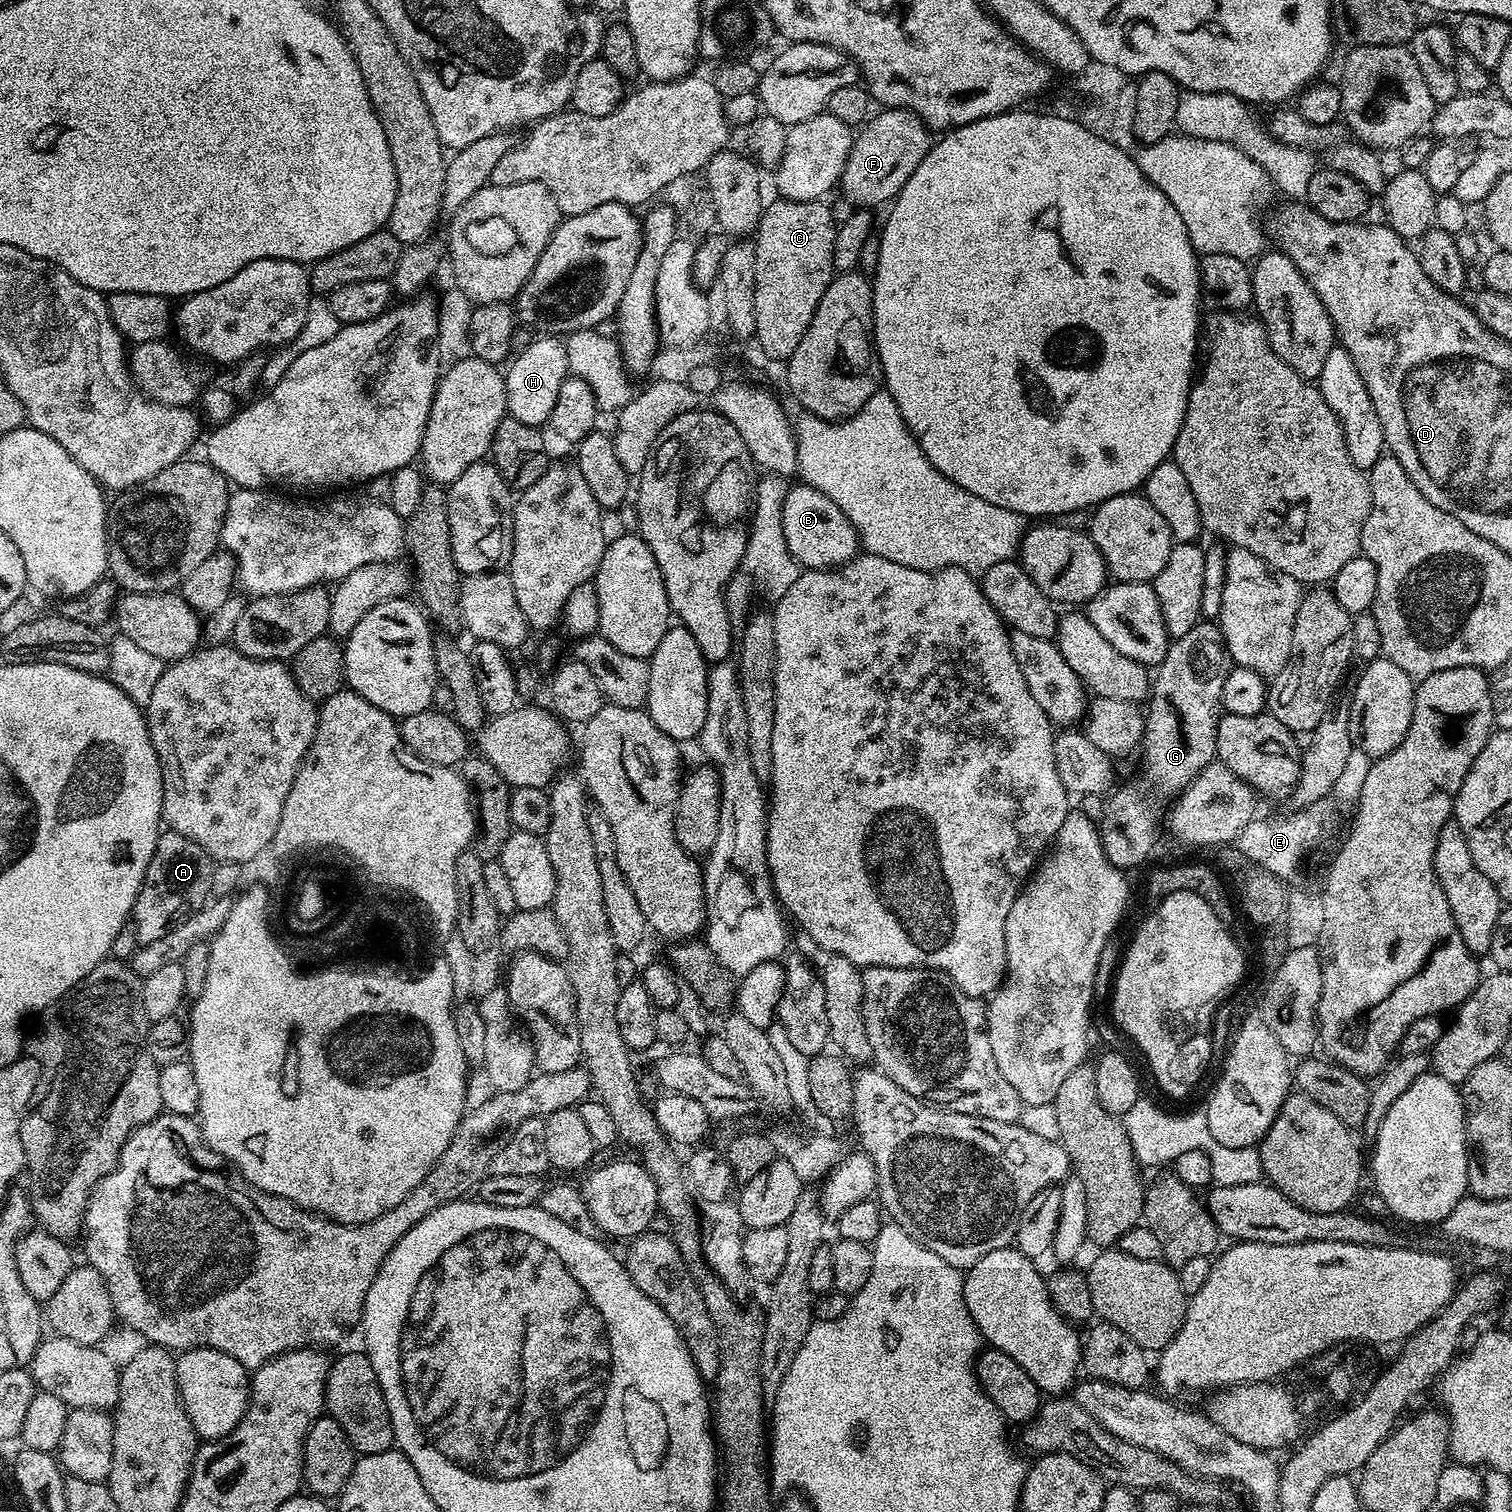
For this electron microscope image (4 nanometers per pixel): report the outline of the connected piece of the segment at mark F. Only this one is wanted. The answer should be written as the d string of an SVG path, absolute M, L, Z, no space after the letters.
M884 108L875 116L876 113L855 133L846 166L840 171L838 181L838 188L844 191L841 192L843 199L864 210L872 210L875 209L875 204L887 205L895 200L902 186L906 186L910 174L918 170L922 158L932 149L934 143L933 133L926 127L922 117L906 108Z

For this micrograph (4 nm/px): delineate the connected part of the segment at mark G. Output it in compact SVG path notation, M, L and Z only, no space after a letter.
M1216 622L1198 623L1194 626L1194 630L1190 630L1190 634L1182 634L1182 638L1172 640L1164 660L1155 666L1154 675L1150 680L1150 695L1146 701L1144 717L1144 739L1142 741L1143 752L1145 751L1144 781L1132 780L1129 784L1122 785L1120 789L1117 787L1107 797L1104 813L1098 821L1100 845L1106 858L1116 868L1121 870L1136 868L1155 850L1156 835L1159 834L1160 828L1162 832L1162 821L1166 816L1165 805L1156 803L1159 800L1169 799L1168 801L1171 801L1179 796L1207 764L1217 759L1218 722L1224 702L1222 686L1226 686L1229 671L1228 647L1224 645L1224 636L1220 632L1219 623Z

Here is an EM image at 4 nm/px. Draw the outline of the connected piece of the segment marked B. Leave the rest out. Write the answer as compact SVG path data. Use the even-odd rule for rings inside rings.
M797 482L784 494L782 530L790 554L805 569L839 568L857 555L861 547L857 530L846 514L822 490L812 484Z

